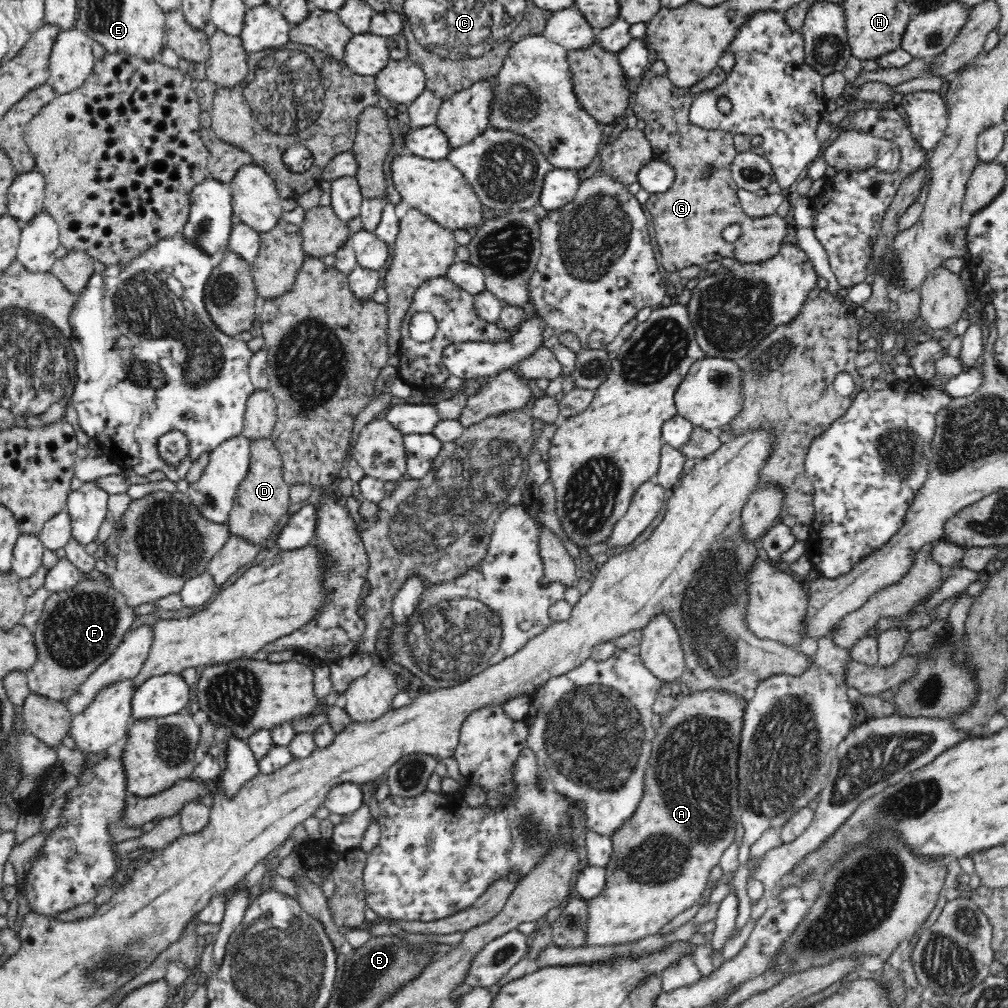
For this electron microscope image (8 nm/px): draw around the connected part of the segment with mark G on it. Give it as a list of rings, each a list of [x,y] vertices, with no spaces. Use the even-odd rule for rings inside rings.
[[[657,59],[640,77],[642,82],[636,90],[632,111],[638,119],[646,121],[641,131],[652,147],[653,160],[671,166],[674,175],[665,193],[652,194],[644,203],[654,229],[660,264],[668,273],[692,264],[704,266],[707,262],[719,261],[724,257],[735,258],[740,263],[762,262],[778,252],[788,234],[784,219],[776,213],[765,218],[750,219],[740,209],[735,182],[726,174],[737,154],[734,134],[703,130],[689,124],[689,110],[696,95],[714,90],[724,83],[728,74],[718,65],[699,84],[676,88],[668,81],[665,62]],[[734,224],[738,224],[740,235],[733,242],[726,241],[722,232]]]

